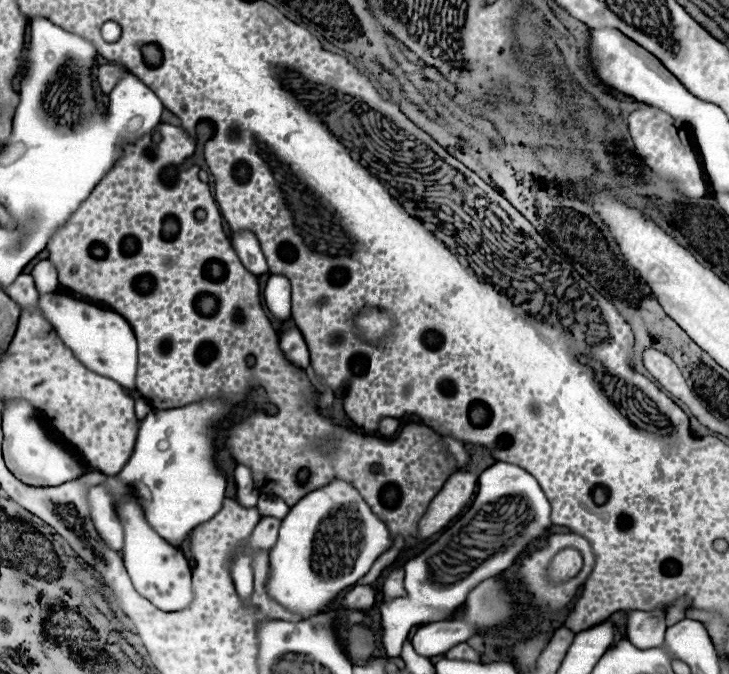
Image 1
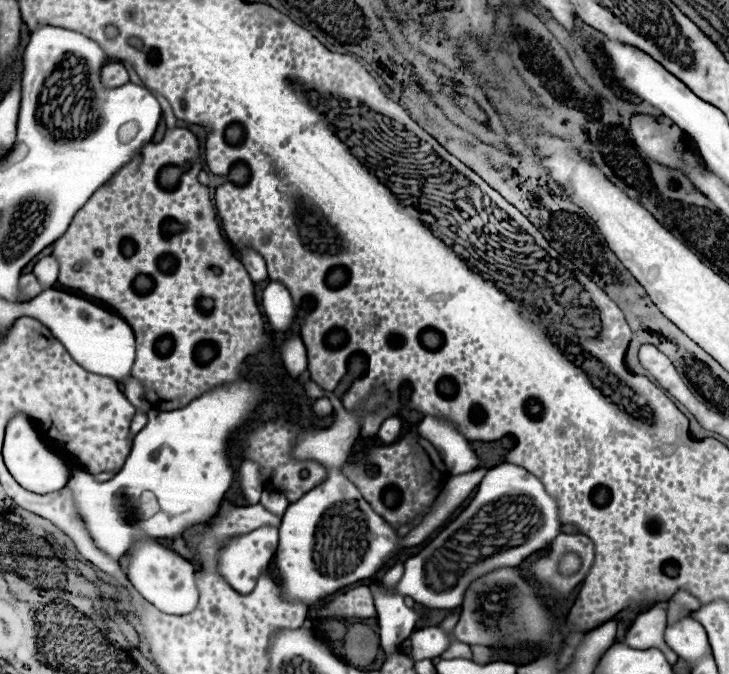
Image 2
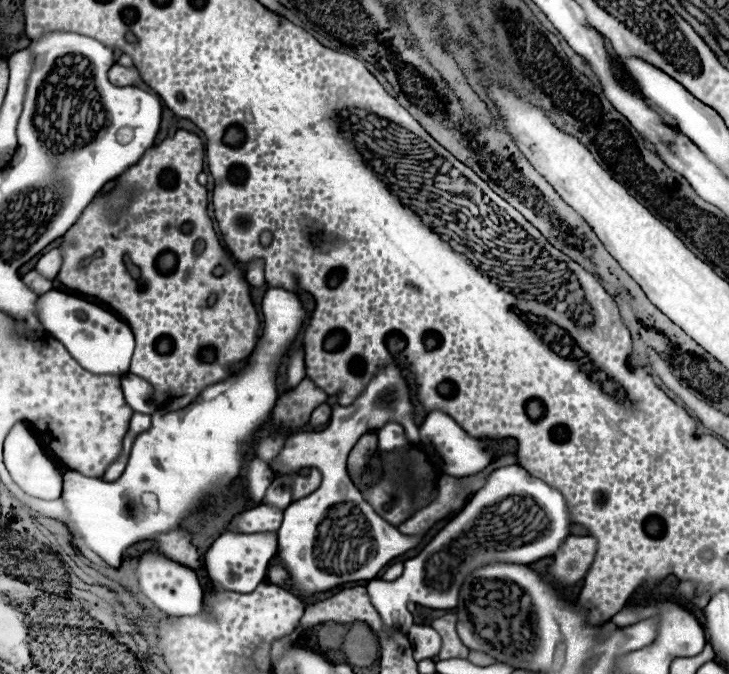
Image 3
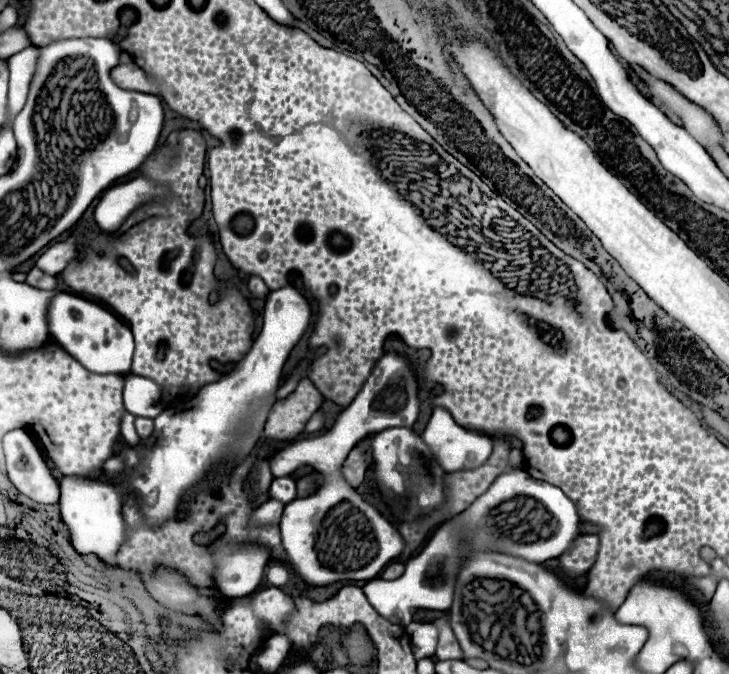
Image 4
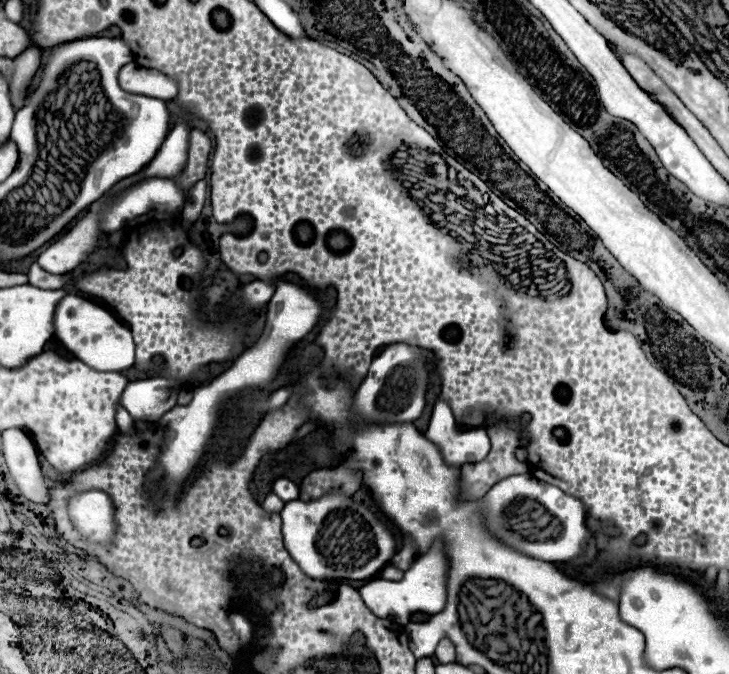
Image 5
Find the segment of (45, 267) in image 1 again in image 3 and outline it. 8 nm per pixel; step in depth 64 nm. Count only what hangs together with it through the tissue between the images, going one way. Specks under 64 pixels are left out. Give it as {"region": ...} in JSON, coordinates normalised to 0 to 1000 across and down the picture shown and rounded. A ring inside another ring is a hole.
{"region":[[[74,368],[74,371],[69,371],[66,377],[60,377],[60,380],[52,386],[49,401],[52,401],[60,412],[71,415],[71,412],[77,412],[77,407],[82,404],[82,395],[85,395],[85,374],[82,374],[80,368]]]}

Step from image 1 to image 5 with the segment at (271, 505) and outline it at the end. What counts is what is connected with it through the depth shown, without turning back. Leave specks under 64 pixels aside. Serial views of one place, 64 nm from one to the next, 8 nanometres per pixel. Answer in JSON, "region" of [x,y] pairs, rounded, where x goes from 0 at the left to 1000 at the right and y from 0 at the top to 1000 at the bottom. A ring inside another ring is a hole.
{"region":[[[384,708],[376,715],[373,727],[376,727],[376,733],[384,736],[390,745],[398,745],[398,742],[406,742],[406,739],[409,739],[409,721],[390,708]]]}

